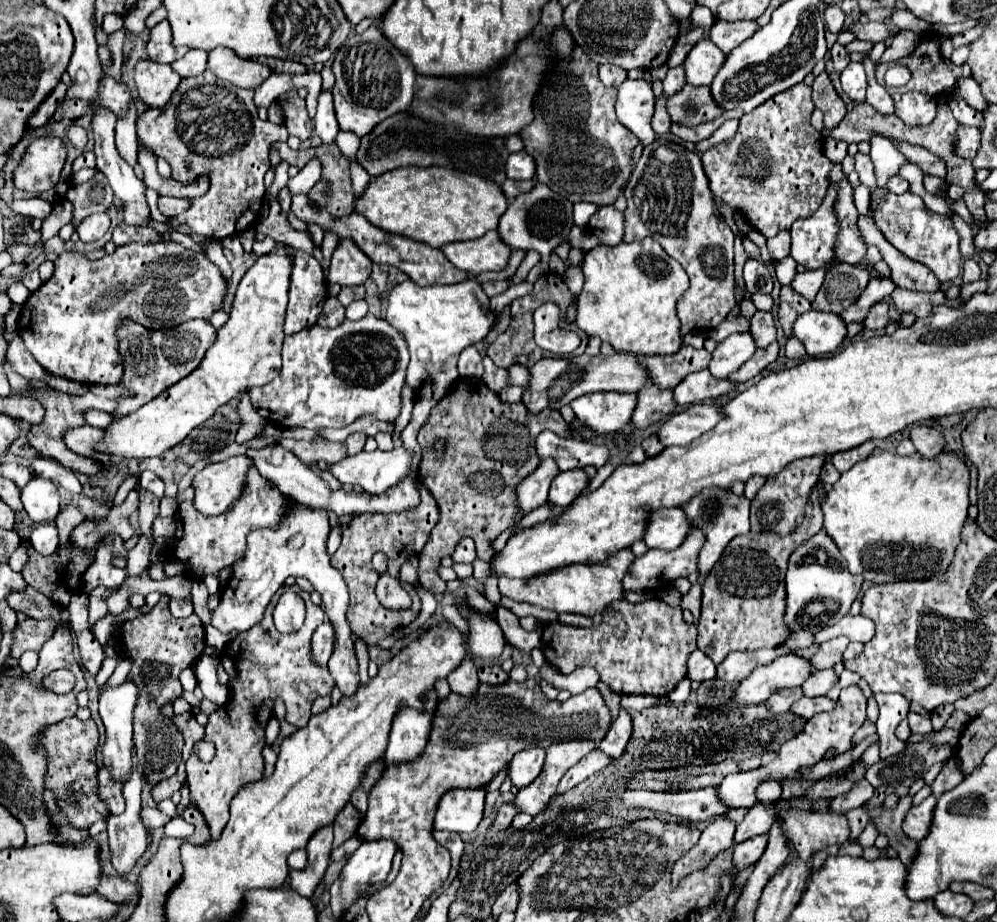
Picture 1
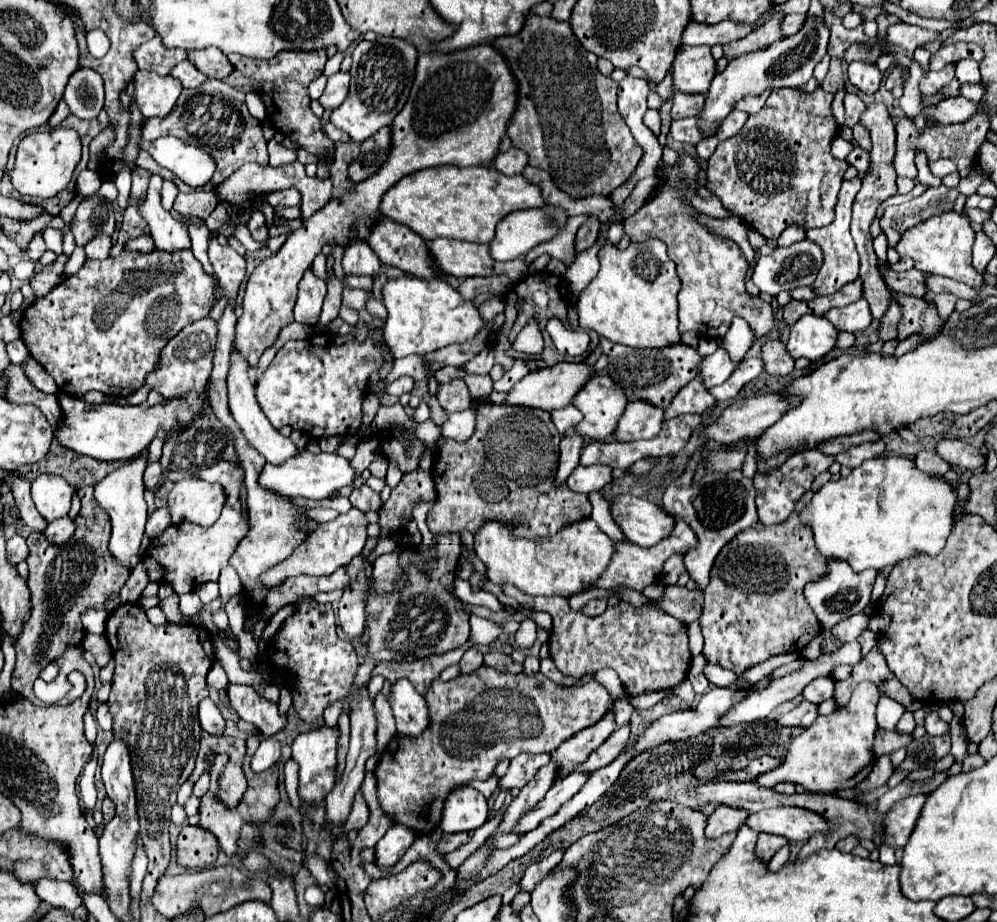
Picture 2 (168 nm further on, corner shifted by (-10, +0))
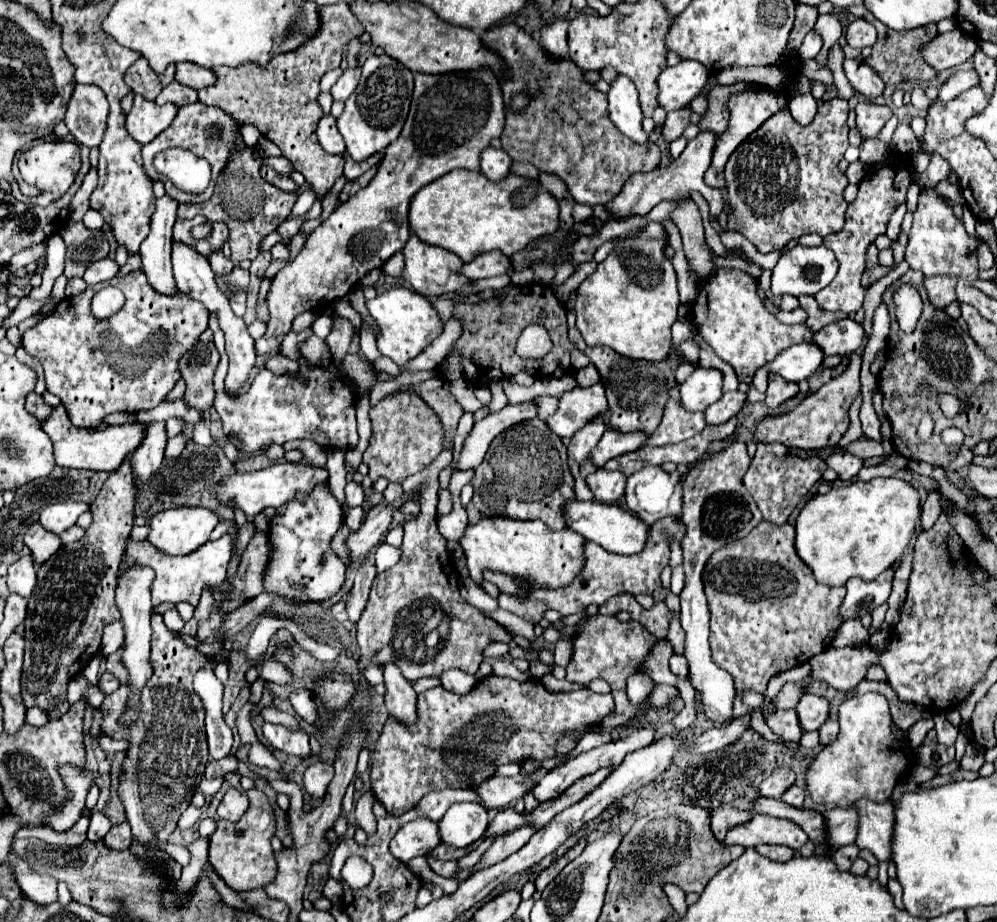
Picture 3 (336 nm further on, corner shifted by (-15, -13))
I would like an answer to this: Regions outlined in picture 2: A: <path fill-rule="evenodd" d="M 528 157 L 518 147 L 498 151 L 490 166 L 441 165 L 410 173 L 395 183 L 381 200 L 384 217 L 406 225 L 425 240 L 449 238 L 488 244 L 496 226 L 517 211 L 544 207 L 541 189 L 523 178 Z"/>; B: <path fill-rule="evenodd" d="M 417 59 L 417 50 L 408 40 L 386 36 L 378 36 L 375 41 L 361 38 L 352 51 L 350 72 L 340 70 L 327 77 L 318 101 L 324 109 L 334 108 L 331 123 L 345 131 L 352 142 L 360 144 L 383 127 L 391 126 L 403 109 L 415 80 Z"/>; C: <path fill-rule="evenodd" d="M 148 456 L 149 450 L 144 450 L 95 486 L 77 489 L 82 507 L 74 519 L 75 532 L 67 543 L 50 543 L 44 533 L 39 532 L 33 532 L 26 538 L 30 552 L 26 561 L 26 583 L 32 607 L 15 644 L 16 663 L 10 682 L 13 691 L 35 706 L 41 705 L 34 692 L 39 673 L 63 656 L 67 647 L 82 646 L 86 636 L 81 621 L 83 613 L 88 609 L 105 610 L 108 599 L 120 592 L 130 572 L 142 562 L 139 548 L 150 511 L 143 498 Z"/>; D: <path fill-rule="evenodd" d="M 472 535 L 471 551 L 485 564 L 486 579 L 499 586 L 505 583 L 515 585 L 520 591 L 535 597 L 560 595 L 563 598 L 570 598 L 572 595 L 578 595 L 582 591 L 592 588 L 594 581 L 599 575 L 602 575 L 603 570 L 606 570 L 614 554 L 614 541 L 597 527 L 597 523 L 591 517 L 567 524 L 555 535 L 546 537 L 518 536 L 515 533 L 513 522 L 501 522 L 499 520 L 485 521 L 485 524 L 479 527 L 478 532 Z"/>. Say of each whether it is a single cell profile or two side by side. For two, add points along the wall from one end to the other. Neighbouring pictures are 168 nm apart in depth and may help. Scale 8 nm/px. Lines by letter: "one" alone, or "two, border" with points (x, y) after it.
A: two, border (490, 165), (507, 175), (519, 174)
B: two, border (350, 72), (346, 96), (334, 108)
C: two, border (94, 486), (94, 498), (108, 515), (111, 523), (107, 545), (110, 555), (130, 571)
D: one

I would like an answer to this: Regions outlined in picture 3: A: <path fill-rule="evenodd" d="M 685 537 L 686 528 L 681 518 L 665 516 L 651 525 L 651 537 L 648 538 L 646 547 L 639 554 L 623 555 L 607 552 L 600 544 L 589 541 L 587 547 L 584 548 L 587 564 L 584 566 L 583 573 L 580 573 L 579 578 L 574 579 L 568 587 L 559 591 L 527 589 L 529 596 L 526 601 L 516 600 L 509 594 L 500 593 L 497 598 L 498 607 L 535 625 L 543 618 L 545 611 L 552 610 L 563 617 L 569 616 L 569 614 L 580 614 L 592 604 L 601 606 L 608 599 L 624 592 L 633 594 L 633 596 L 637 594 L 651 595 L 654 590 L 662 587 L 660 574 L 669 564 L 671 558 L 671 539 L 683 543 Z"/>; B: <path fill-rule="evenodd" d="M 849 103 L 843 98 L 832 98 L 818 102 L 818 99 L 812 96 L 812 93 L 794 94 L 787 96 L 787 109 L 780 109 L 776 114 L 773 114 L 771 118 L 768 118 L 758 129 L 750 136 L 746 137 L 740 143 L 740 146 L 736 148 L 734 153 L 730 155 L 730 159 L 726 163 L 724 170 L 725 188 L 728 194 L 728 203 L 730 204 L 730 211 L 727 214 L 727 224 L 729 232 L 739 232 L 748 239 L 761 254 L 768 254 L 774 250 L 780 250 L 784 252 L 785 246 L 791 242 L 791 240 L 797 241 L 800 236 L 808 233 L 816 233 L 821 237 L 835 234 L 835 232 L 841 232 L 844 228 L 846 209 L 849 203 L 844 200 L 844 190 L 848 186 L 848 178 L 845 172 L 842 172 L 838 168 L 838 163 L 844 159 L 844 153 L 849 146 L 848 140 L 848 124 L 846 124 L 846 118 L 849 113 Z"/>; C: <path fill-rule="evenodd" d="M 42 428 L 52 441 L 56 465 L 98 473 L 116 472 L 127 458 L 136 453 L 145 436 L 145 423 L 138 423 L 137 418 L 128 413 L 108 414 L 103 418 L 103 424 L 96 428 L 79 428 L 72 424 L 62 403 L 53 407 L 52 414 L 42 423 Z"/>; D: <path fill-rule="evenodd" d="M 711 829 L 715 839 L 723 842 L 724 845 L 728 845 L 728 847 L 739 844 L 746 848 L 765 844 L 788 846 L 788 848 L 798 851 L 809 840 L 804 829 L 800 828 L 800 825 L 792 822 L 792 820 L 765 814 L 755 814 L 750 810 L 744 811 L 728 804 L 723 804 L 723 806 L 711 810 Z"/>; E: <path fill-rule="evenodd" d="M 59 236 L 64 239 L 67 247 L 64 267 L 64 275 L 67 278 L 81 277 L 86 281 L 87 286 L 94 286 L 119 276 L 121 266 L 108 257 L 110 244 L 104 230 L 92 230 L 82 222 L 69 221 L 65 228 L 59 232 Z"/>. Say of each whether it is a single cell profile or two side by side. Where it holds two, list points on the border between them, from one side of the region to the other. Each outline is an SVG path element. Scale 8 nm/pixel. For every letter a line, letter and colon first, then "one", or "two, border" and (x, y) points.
A: one
B: two, border (819, 103), (816, 106), (813, 118), (806, 124), (799, 123), (787, 109)
C: two, border (136, 421), (120, 424), (103, 423)
D: two, border (753, 813), (747, 821), (732, 827), (726, 833), (723, 841)
E: two, border (107, 257), (93, 261), (80, 276)

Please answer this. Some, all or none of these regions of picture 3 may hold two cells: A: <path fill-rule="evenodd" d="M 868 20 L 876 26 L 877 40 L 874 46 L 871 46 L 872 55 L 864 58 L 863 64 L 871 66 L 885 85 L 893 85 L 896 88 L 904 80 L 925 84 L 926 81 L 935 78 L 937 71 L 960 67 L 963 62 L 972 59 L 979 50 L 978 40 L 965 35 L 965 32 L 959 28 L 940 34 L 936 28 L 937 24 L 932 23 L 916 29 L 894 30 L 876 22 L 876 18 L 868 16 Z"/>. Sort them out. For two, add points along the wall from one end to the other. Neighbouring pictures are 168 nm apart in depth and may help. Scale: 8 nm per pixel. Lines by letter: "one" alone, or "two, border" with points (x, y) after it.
A: two, border (939, 33), (929, 39), (918, 50), (919, 55), (937, 70)

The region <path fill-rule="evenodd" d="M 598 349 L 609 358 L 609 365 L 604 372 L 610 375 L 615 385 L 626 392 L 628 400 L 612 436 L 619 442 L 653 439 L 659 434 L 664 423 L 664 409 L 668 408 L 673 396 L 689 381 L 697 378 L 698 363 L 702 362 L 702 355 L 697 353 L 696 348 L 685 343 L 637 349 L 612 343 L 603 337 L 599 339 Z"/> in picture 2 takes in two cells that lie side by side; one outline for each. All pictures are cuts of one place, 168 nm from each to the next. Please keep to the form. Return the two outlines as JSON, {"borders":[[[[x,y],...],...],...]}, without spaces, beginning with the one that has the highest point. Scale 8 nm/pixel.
{"borders":[[[[601,337],[598,349],[601,349],[602,355],[607,355],[609,358],[609,365],[604,372],[610,375],[615,385],[626,392],[628,402],[646,400],[655,407],[662,407],[663,410],[668,408],[673,396],[682,387],[697,378],[698,363],[702,362],[702,355],[697,353],[696,348],[689,347],[685,343],[662,348],[637,349],[612,343]]],[[[646,400],[628,402],[625,411],[615,426],[613,437],[619,442],[653,439],[664,423],[664,410]]]]}

